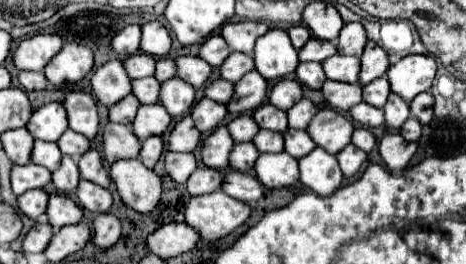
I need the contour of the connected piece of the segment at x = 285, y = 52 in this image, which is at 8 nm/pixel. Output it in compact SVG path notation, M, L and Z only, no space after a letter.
M269 29L257 39L253 61L259 75L263 75L267 81L291 75L299 65L297 51L283 29Z

